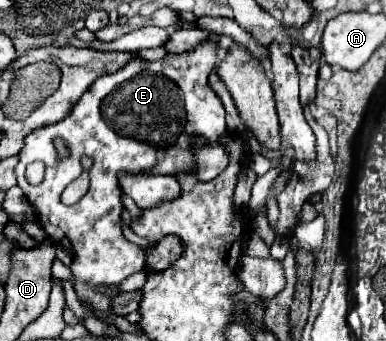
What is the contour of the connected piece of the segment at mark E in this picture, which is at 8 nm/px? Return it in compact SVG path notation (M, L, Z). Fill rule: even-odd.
M212 33L208 43L198 45L190 53L174 55L170 53L162 61L144 61L144 59L134 59L120 71L112 75L102 75L94 81L94 85L84 93L84 97L76 103L76 107L70 111L68 117L62 121L36 129L26 137L26 145L20 151L20 163L16 167L16 177L18 177L18 187L24 191L28 197L28 203L36 207L40 215L48 219L52 227L56 227L64 239L66 239L66 249L72 255L72 265L70 271L74 275L74 291L78 299L92 309L92 313L104 321L106 325L112 325L116 319L112 299L120 295L120 283L138 273L144 271L146 267L146 251L134 243L130 243L124 233L122 233L122 191L118 183L120 173L142 173L142 175L184 175L192 173L200 181L210 181L214 179L226 165L228 165L228 151L222 145L222 141L228 137L226 121L224 121L224 107L218 95L210 89L208 85L208 75L214 69L216 63L216 45L218 35ZM204 137L204 145L196 145L196 139ZM54 139L62 139L68 147L68 157L64 161L58 161L56 149L54 149ZM42 161L46 165L44 171L44 181L40 185L32 185L26 181L26 165ZM82 171L88 171L90 175L90 189L88 195L84 195L78 203L74 205L64 205L60 201L62 191L66 185L70 185L74 179L82 175Z

